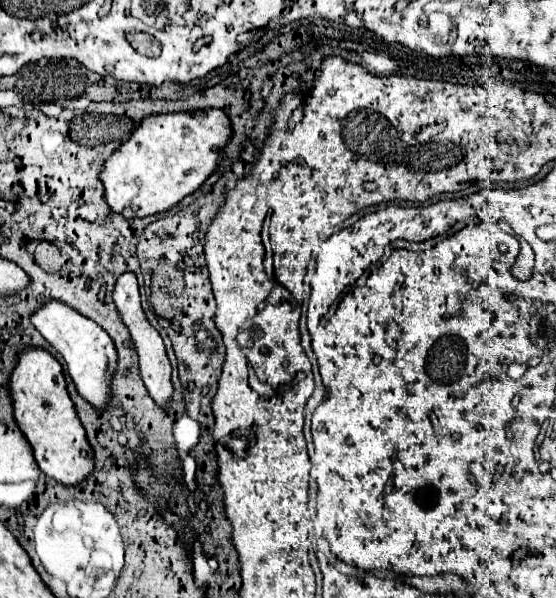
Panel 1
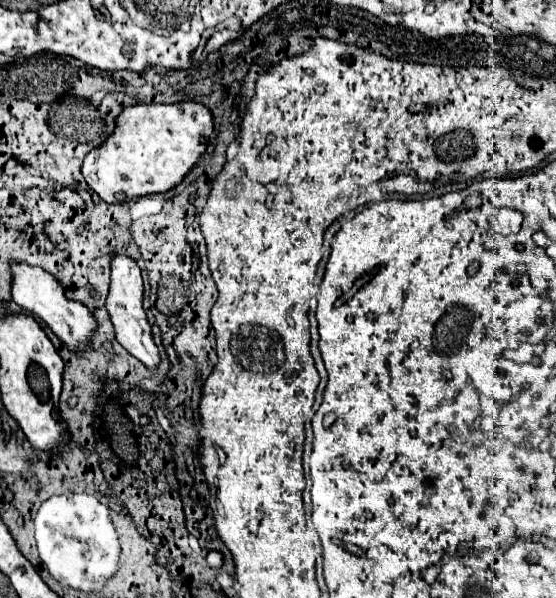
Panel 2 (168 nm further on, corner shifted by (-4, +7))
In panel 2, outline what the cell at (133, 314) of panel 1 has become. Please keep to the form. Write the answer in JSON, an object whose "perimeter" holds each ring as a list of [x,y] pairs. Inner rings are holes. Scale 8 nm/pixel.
{"perimeter":[[[115,255],[113,263],[111,263],[111,289],[109,289],[109,297],[107,297],[107,311],[109,311],[111,321],[115,325],[117,341],[121,341],[121,345],[133,357],[137,357],[147,369],[155,371],[161,363],[161,357],[159,357],[159,349],[153,341],[153,333],[151,333],[151,325],[149,325],[147,315],[145,315],[145,309],[143,309],[141,271],[131,257]]]}

